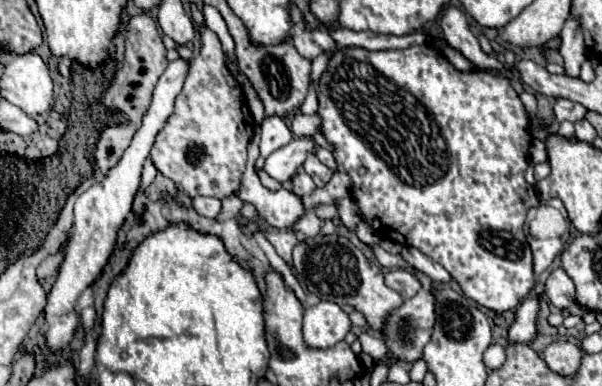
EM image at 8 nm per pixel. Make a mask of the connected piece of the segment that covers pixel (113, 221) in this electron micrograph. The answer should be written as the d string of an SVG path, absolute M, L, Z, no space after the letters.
M178 58L178 60L168 64L168 68L164 70L164 74L160 76L160 80L156 84L152 104L150 104L148 112L144 114L142 126L134 134L132 144L124 152L122 160L106 174L106 178L100 184L90 186L76 200L72 240L68 244L64 264L60 266L58 278L52 286L52 294L48 294L48 304L44 308L44 318L46 318L44 338L46 338L46 346L50 348L50 352L60 352L60 350L68 348L68 344L74 338L74 330L78 328L78 322L80 322L80 314L76 312L76 302L78 302L80 294L88 286L92 286L94 280L100 276L102 268L106 266L106 262L108 262L108 258L116 246L118 230L124 224L124 220L130 216L130 210L132 210L132 200L134 200L134 194L136 194L138 184L140 184L144 160L146 160L146 156L154 144L156 134L160 132L160 128L166 124L166 118L174 110L174 98L182 90L182 84L188 76L188 68L190 68L190 62L186 58Z

